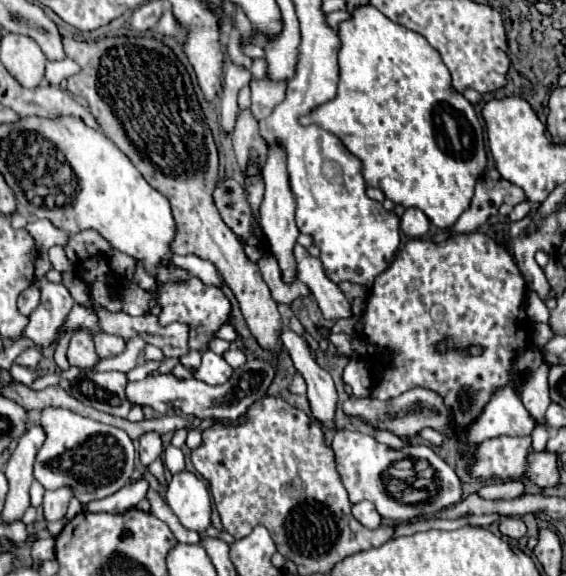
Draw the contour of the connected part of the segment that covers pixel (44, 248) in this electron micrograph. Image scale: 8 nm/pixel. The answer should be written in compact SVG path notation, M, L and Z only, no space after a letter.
M34 220L34 222L30 222L26 226L26 230L34 238L34 242L36 242L36 246L38 246L38 250L42 254L46 254L56 244L58 246L66 246L68 238L70 238L66 232L62 232L56 226L52 226L50 220Z

